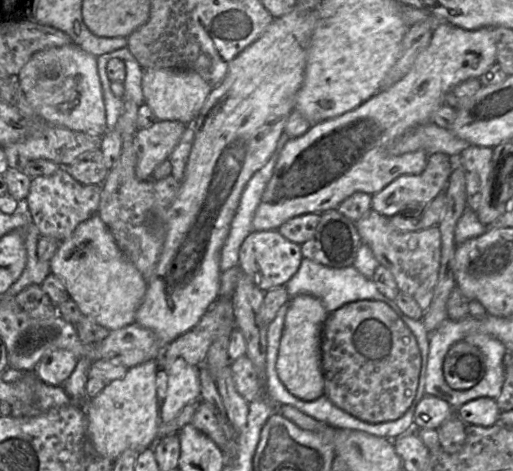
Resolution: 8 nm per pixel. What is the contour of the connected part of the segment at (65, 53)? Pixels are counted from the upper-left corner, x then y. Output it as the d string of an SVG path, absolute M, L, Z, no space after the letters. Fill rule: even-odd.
M74 43L42 50L31 56L17 77L26 101L47 122L100 136L108 131L96 56Z

